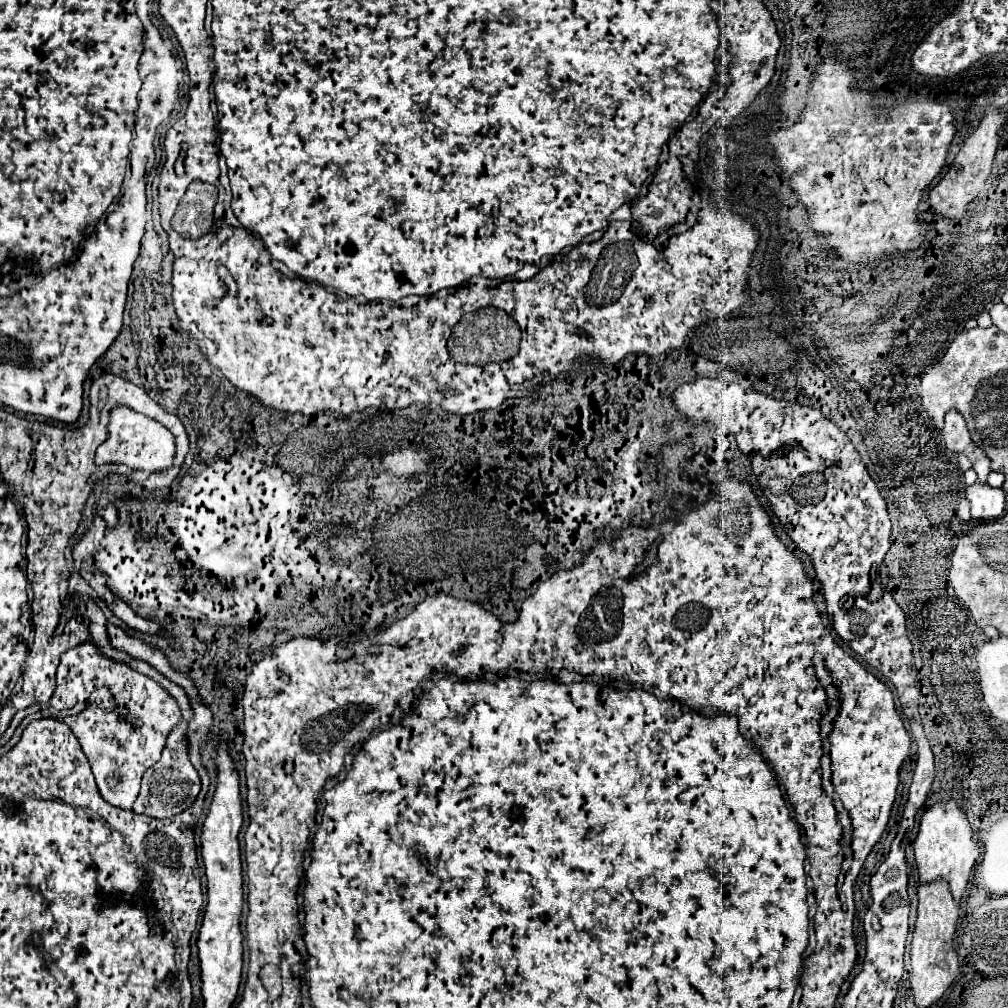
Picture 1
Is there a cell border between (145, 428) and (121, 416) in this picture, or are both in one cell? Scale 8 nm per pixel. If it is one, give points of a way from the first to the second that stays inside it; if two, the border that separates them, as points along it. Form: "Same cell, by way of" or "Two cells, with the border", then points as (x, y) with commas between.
Same cell, by way of (134, 420)

